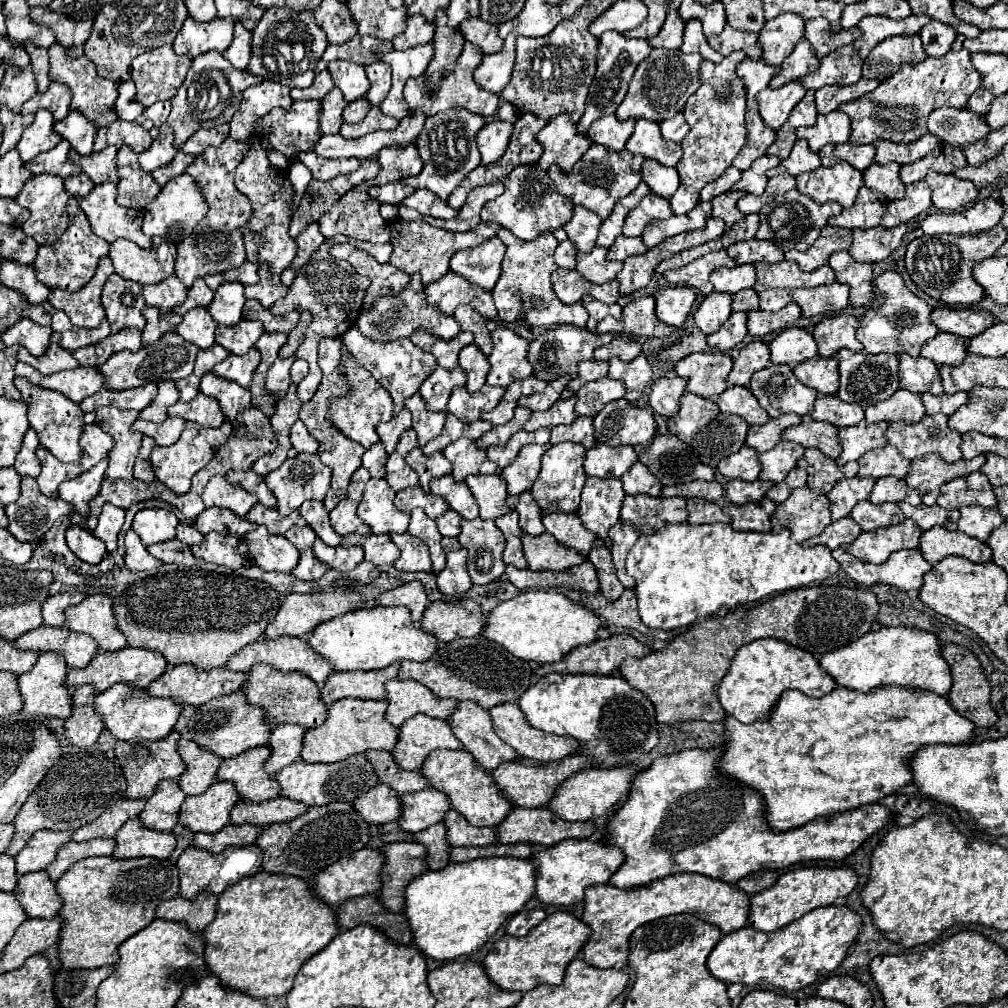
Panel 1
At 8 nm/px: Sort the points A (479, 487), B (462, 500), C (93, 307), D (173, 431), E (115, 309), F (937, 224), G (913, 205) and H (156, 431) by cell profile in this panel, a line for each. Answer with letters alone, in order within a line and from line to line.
A
B
C
D H
E
F
G

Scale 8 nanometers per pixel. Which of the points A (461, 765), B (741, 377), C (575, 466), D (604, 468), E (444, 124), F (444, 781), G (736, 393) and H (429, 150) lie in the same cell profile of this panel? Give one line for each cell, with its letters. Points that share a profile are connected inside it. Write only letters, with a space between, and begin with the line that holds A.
A F
B
C
D
E H
G

